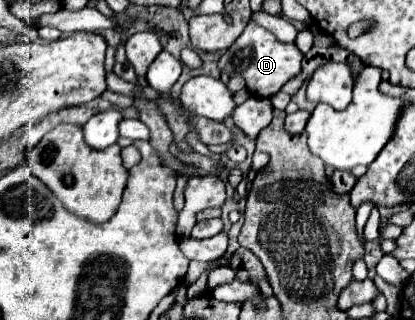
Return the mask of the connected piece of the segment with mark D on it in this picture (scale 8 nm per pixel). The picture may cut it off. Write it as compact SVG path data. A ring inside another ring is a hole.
M249 22L243 34L227 48L227 52L219 58L219 70L229 76L241 76L251 94L261 98L271 98L281 90L281 86L295 78L301 72L303 52L295 44L287 44L277 40L271 32L263 30L261 26Z

